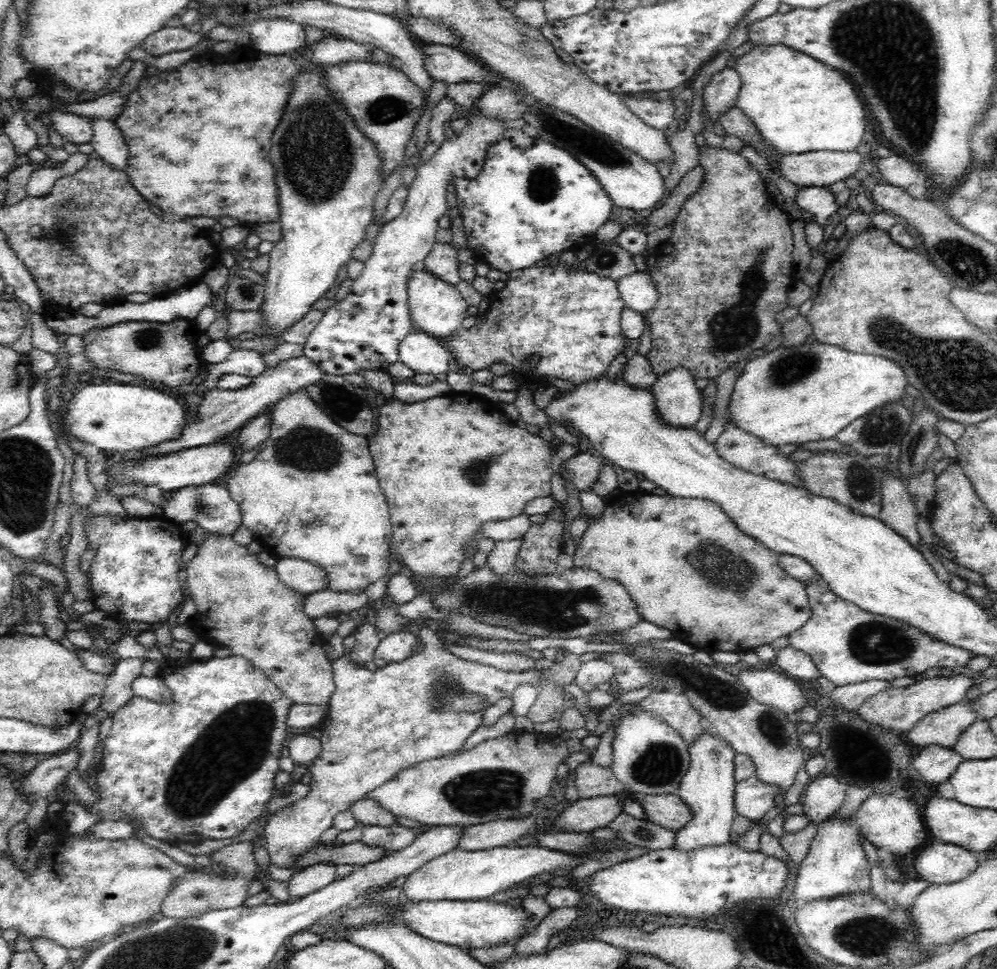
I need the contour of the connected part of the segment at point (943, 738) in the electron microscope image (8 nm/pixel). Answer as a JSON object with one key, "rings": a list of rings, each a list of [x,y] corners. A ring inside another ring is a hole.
{"rings":[[[965,699],[922,718],[908,732],[908,740],[916,745],[916,750],[931,745],[953,748],[963,732],[976,720],[978,713]]]}

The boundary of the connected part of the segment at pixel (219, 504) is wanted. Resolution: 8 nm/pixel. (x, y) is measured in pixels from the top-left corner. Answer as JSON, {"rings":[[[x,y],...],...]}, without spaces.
{"rings":[[[206,482],[202,485],[188,485],[170,491],[170,498],[163,508],[165,520],[176,524],[194,521],[198,527],[212,534],[231,535],[241,526],[241,513],[238,503],[230,496],[228,489],[215,483]]]}

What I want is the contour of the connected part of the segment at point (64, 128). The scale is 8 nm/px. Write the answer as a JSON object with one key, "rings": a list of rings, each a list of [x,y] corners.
{"rings":[[[51,111],[49,116],[54,130],[60,134],[64,143],[74,142],[80,145],[91,142],[93,128],[90,119],[60,111]]]}

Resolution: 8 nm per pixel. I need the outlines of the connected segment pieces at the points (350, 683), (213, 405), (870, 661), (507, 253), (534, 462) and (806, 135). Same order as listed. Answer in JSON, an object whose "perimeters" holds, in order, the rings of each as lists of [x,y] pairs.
{"perimeters":[[[[426,624],[420,629],[422,641],[426,648],[421,653],[413,654],[400,660],[400,662],[388,662],[375,670],[366,669],[362,666],[352,664],[346,654],[331,661],[333,679],[336,690],[329,702],[329,715],[320,726],[322,731],[321,754],[312,760],[305,768],[310,774],[312,781],[310,792],[302,799],[291,802],[283,808],[278,809],[266,820],[262,826],[262,832],[250,843],[254,850],[264,848],[269,855],[269,861],[280,868],[288,869],[301,855],[304,855],[313,845],[320,840],[320,834],[333,826],[334,819],[339,812],[346,810],[360,798],[367,796],[372,790],[389,782],[401,770],[436,760],[446,758],[460,750],[465,743],[481,725],[483,714],[439,714],[438,701],[431,694],[438,682],[449,678],[455,688],[463,688],[467,692],[477,692],[487,696],[489,704],[495,704],[504,698],[511,699],[517,686],[530,684],[541,686],[539,682],[543,679],[545,670],[529,668],[525,670],[504,671],[490,665],[483,665],[476,661],[462,659],[461,656],[444,651],[442,642],[438,640],[435,632]]],[[[306,355],[292,357],[276,363],[275,366],[266,369],[263,374],[251,379],[249,386],[239,390],[212,389],[203,394],[203,401],[199,406],[198,418],[188,422],[184,426],[181,437],[178,440],[166,441],[158,446],[153,446],[132,453],[135,456],[150,456],[153,454],[170,454],[184,448],[196,448],[221,441],[228,432],[236,430],[251,418],[258,416],[262,411],[275,405],[285,396],[298,391],[306,391],[312,384],[318,384],[326,373],[320,369],[319,364],[312,362]]],[[[822,579],[806,583],[805,591],[810,618],[789,634],[789,644],[809,654],[820,676],[836,687],[868,680],[892,681],[902,676],[920,678],[926,670],[934,667],[953,671],[958,666],[967,666],[975,657],[973,652],[946,644],[919,628],[862,610],[834,594]]],[[[510,129],[504,131],[501,139],[489,150],[486,164],[483,166],[478,176],[470,179],[457,178],[453,180],[456,187],[459,212],[463,220],[464,234],[468,239],[471,251],[479,259],[479,262],[486,264],[490,269],[495,268],[505,273],[512,273],[521,269],[535,267],[537,262],[549,258],[550,256],[560,254],[564,251],[572,250],[573,246],[584,245],[588,238],[596,234],[596,230],[606,222],[612,220],[613,202],[608,193],[599,184],[598,179],[580,162],[570,154],[570,151],[558,148],[549,142],[537,137],[530,137],[524,131],[519,129]]],[[[448,391],[446,394],[412,403],[404,403],[394,396],[380,406],[378,410],[378,428],[376,428],[376,432],[367,437],[367,441],[368,450],[376,471],[376,478],[389,504],[393,527],[391,551],[401,565],[406,566],[414,574],[419,574],[426,579],[455,576],[466,559],[474,559],[475,554],[478,552],[478,542],[487,538],[487,536],[481,534],[481,527],[484,524],[502,522],[522,515],[528,502],[535,498],[552,494],[552,476],[555,473],[550,466],[552,466],[552,455],[556,452],[557,447],[548,447],[540,435],[528,433],[526,429],[518,427],[515,422],[497,407],[497,404],[473,392],[457,393]]],[[[755,45],[735,66],[741,87],[735,105],[754,123],[764,147],[782,157],[809,152],[854,151],[866,132],[866,112],[854,84],[840,72],[789,46]]]]}

